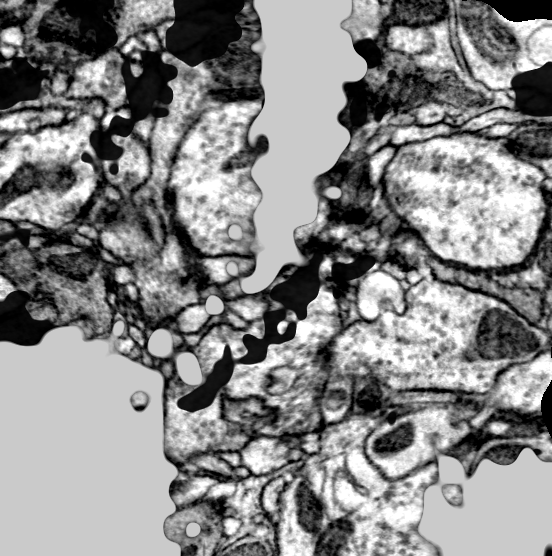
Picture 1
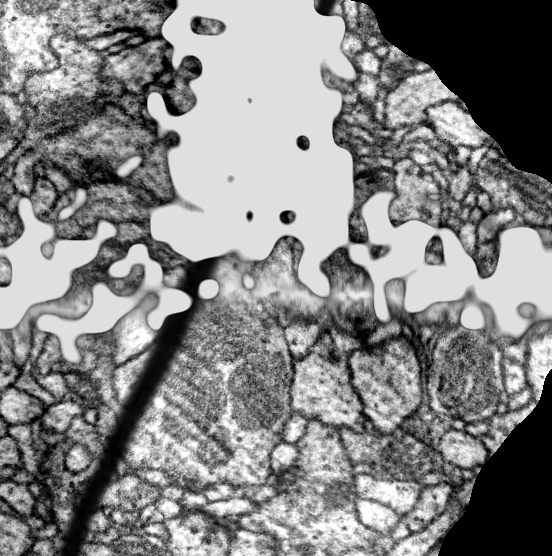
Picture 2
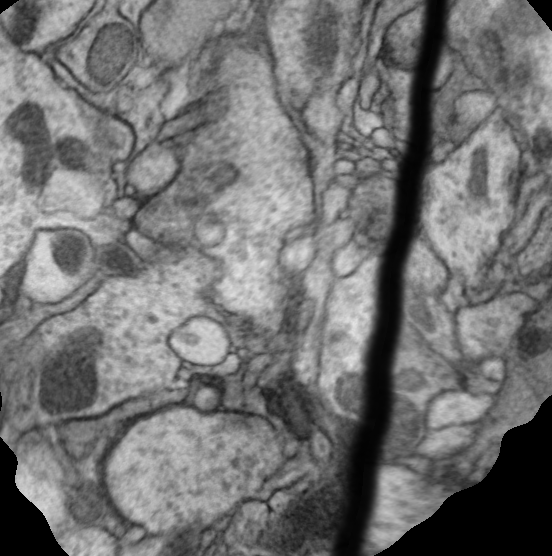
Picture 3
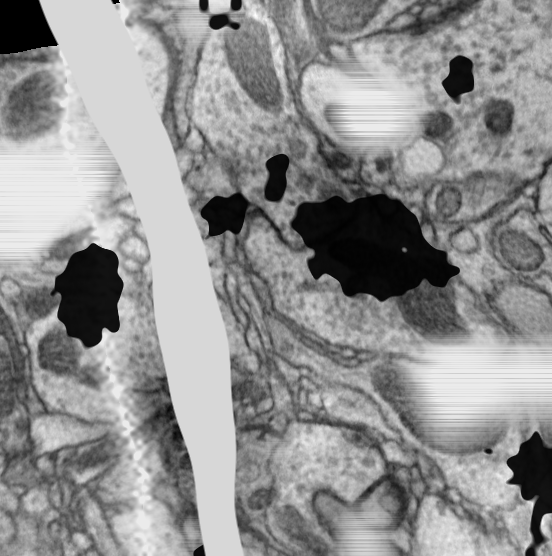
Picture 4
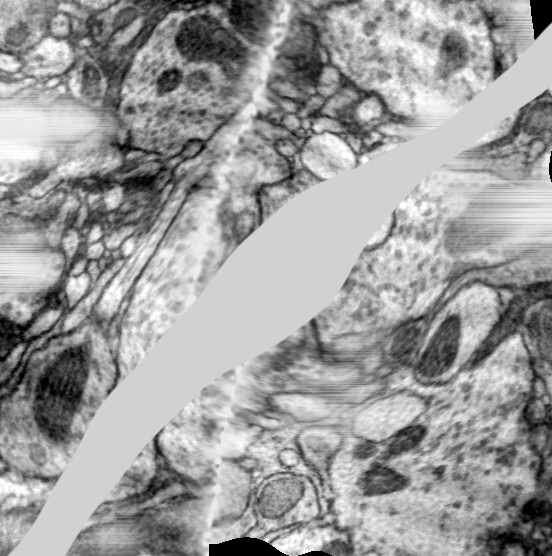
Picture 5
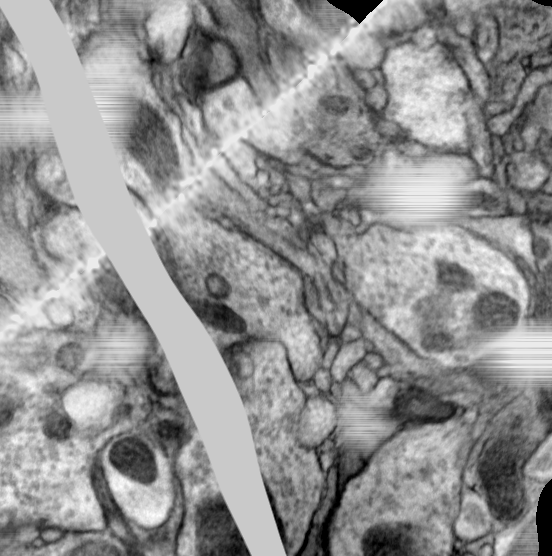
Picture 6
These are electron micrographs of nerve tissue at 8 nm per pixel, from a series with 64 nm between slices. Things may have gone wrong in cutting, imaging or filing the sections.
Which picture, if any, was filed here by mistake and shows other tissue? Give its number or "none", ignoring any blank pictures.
2

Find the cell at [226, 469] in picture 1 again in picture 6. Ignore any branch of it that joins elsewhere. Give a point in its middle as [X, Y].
[106, 324]

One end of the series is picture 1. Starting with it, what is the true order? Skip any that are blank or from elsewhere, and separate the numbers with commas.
1, 3, 5, 6, 4

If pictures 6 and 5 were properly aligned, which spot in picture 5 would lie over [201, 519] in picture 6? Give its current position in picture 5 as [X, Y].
[463, 253]

